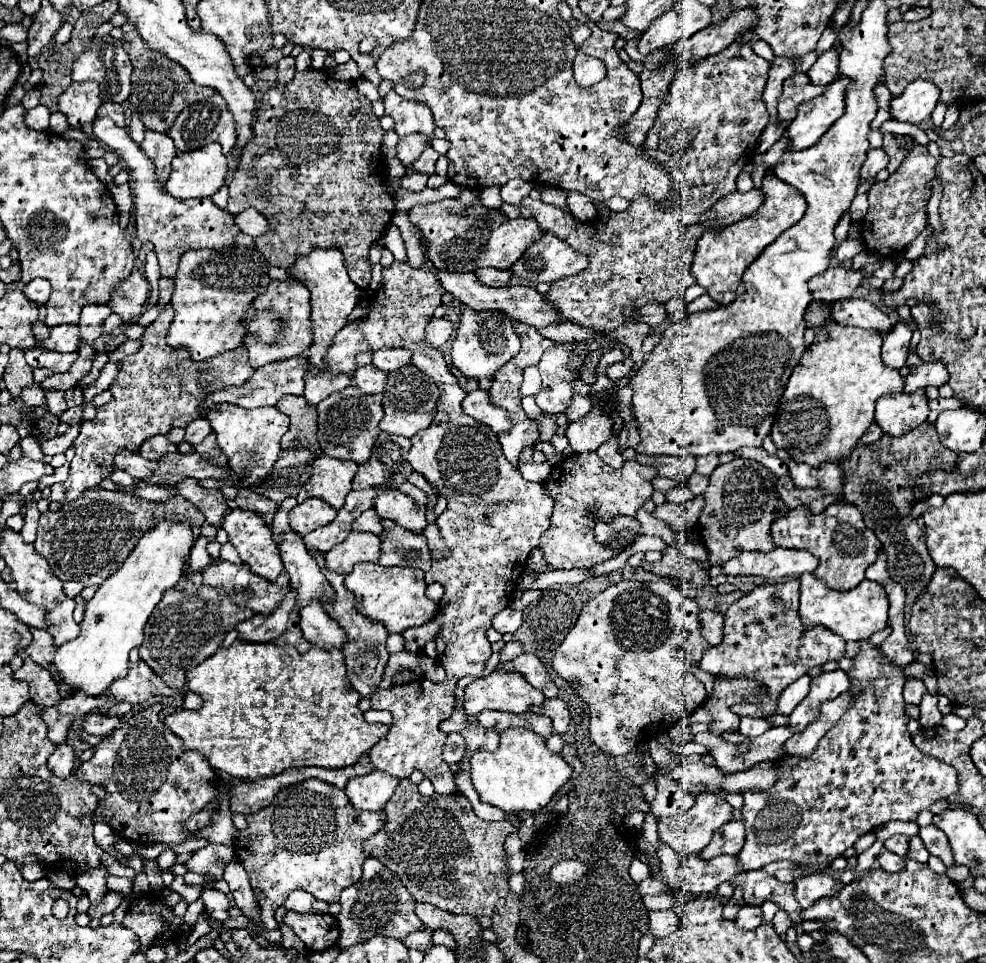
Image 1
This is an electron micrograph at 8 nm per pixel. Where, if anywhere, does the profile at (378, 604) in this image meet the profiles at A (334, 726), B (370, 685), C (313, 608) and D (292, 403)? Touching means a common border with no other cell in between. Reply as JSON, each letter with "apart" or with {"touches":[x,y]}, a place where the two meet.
{"A":"apart","B":{"touches":[360,610]},"C":"apart","D":"apart"}

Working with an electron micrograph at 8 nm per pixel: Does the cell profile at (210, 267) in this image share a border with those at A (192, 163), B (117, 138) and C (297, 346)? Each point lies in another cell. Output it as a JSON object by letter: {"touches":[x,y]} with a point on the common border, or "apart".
{"A":"apart","B":{"touches":[199,249]},"C":{"touches":[262,292]}}

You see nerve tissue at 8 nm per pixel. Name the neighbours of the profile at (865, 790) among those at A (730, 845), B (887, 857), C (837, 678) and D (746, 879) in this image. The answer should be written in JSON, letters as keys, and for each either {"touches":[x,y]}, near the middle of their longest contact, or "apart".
{"A":{"touches":[744,837]},"B":"apart","C":{"touches":[850,679]},"D":{"touches":[750,870]}}

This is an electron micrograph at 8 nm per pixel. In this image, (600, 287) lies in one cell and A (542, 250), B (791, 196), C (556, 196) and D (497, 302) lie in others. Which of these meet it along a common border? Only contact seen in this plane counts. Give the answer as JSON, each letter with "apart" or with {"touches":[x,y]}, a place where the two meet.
{"A":{"touches":[573,250]},"B":{"touches":[694,254]},"C":{"touches":[553,204]},"D":{"touches":[555,308]}}

